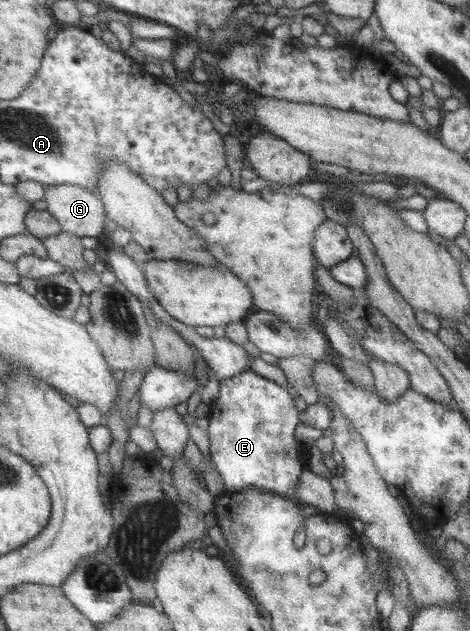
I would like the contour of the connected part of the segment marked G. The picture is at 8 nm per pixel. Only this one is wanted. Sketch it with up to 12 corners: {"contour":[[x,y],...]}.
{"contour":[[49,185],[46,200],[64,231],[108,232],[99,192]]}

